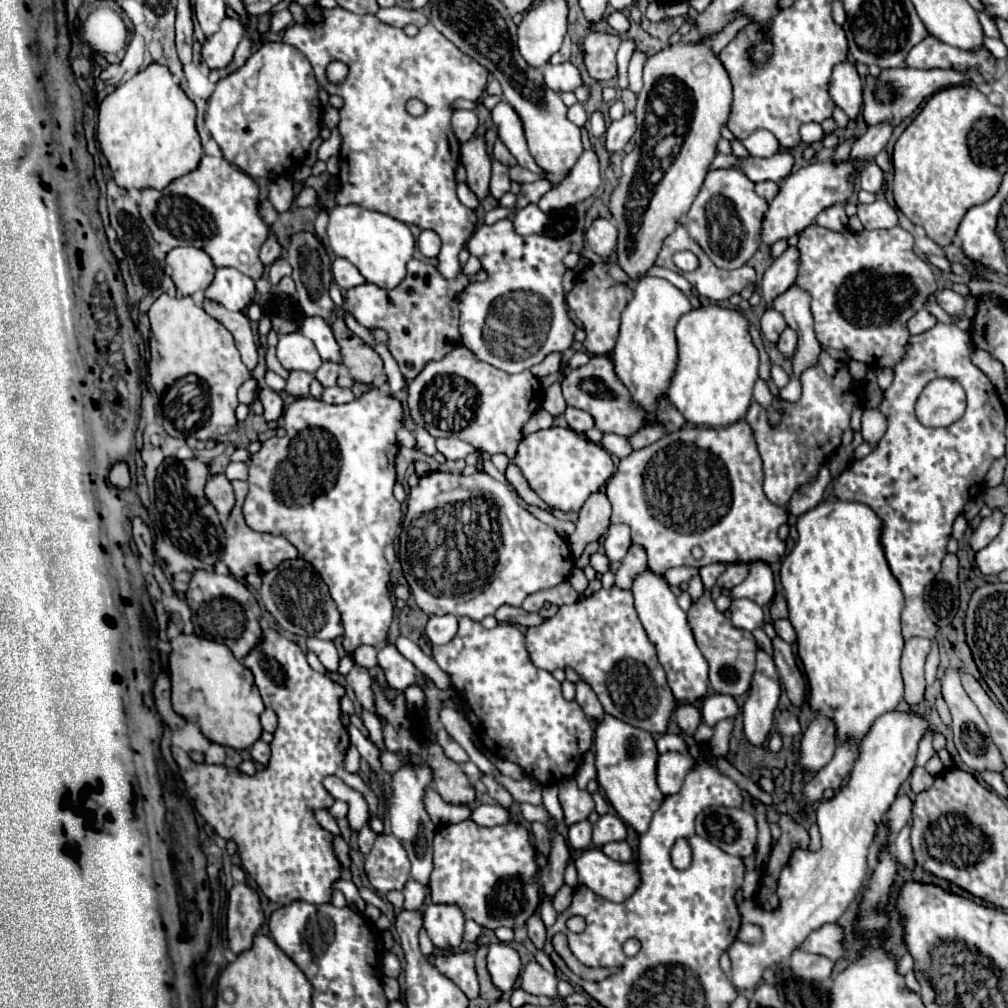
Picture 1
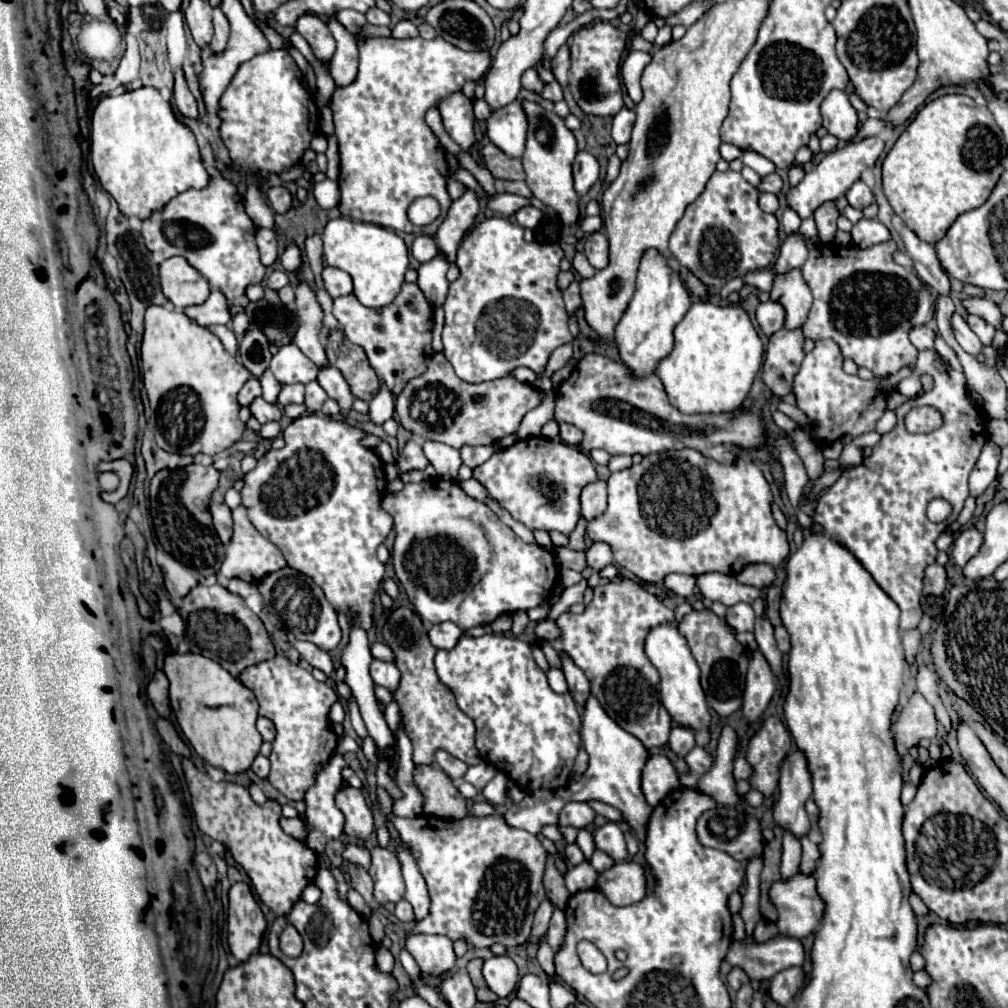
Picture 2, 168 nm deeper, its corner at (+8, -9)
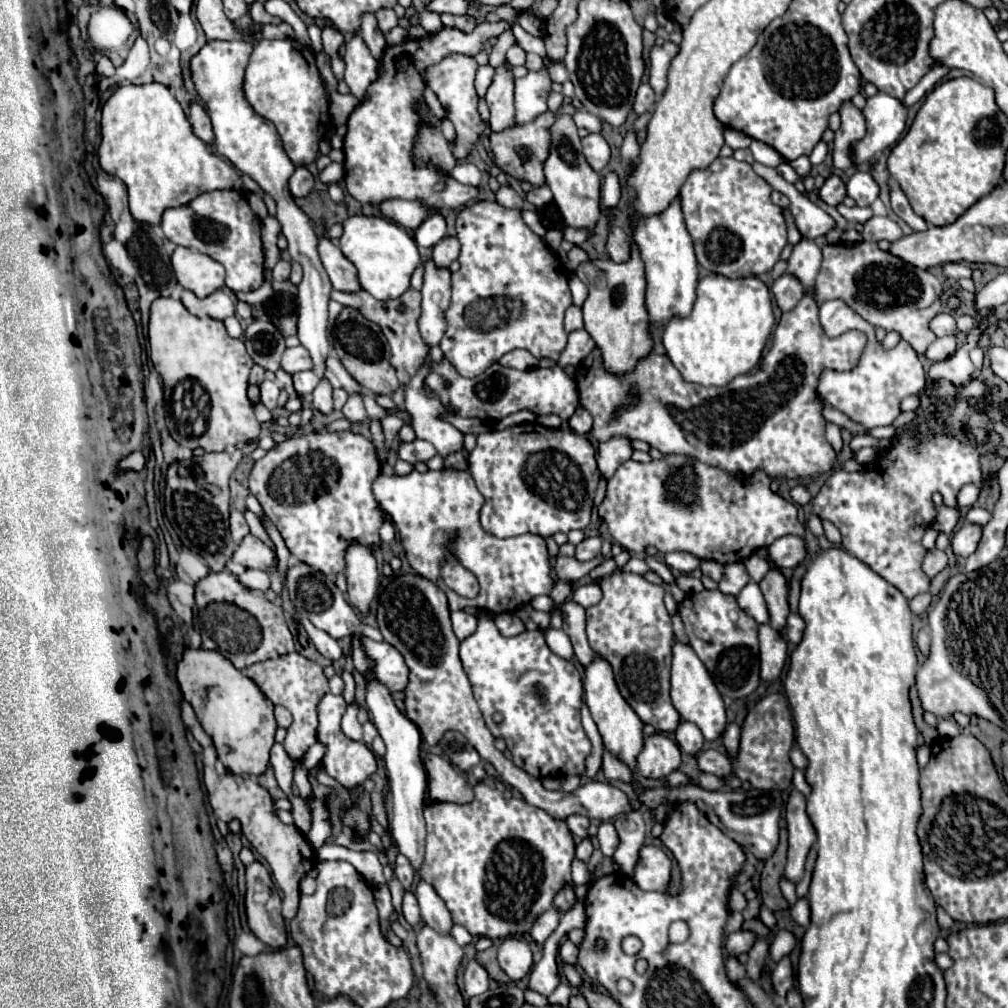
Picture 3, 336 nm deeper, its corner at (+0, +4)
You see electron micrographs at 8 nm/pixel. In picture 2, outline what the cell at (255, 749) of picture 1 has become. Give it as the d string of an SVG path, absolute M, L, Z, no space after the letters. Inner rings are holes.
M257 756L255 758L255 762L253 762L253 766L251 766L251 770L259 776L259 778L267 778L267 774L269 774L269 760L265 758L265 756Z

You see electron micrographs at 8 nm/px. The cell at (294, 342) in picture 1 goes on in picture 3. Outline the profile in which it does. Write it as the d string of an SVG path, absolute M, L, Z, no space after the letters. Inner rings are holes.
M297 345L297 347L287 347L285 349L283 359L281 359L281 367L287 373L293 375L293 373L299 373L299 371L313 369L313 361L309 357L309 351L303 345Z

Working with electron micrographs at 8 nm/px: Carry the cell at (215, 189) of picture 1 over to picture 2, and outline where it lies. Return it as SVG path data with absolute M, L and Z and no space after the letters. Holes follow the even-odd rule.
M213 176L203 190L179 194L161 212L153 212L153 216L143 222L143 238L151 252L161 250L165 258L183 256L207 278L211 290L221 292L227 304L235 308L245 308L249 304L245 288L249 284L259 284L265 276L265 266L255 246L255 232L257 228L247 216L237 188L221 176Z

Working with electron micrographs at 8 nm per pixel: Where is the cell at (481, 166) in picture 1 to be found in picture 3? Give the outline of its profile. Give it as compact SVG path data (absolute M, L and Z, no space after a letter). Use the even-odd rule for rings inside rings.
M443 237L433 247L433 261L435 261L435 265L449 267L449 263L459 257L459 249L461 249L461 243L457 241L457 237Z

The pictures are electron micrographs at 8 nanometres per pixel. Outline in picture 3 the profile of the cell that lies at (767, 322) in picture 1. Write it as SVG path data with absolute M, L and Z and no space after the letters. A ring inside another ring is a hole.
M787 273L781 275L781 277L773 283L771 291L773 291L773 297L775 297L775 301L777 301L777 305L779 305L779 309L781 309L783 313L791 311L791 309L801 301L801 297L805 295L801 283L799 283L793 275L787 275Z

